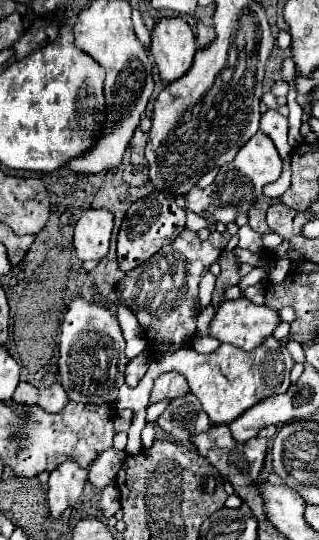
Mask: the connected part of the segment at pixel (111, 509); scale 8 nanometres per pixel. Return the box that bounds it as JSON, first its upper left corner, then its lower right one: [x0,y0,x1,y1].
[101,483,119,517]

